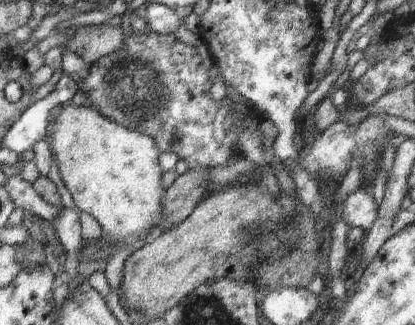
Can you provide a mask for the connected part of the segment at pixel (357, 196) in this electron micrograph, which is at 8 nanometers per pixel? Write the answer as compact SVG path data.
M371 187L351 191L343 200L343 214L340 217L347 221L350 228L370 229L377 216L379 206L375 202Z

